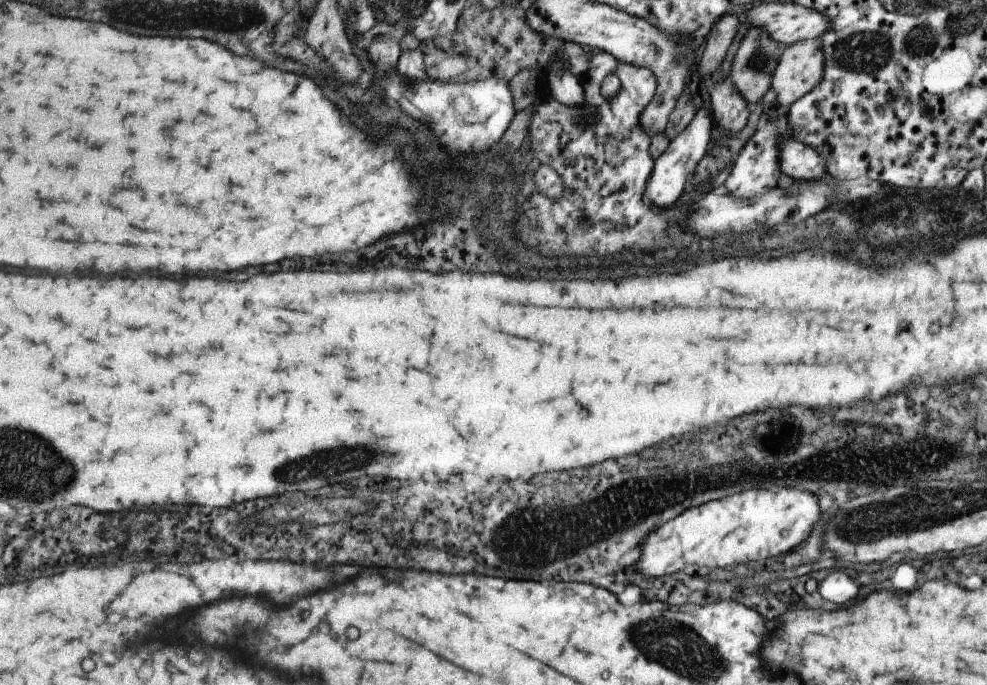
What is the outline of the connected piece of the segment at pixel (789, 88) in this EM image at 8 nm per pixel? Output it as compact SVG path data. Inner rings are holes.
M802 40L786 45L770 78L776 104L789 106L807 94L822 77L823 53L820 40Z

